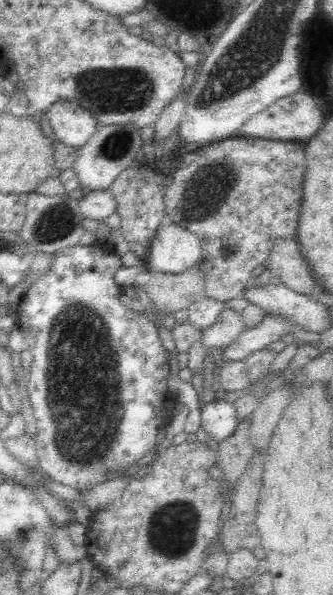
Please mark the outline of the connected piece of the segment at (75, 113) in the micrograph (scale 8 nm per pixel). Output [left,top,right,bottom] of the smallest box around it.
[46,100,99,147]

